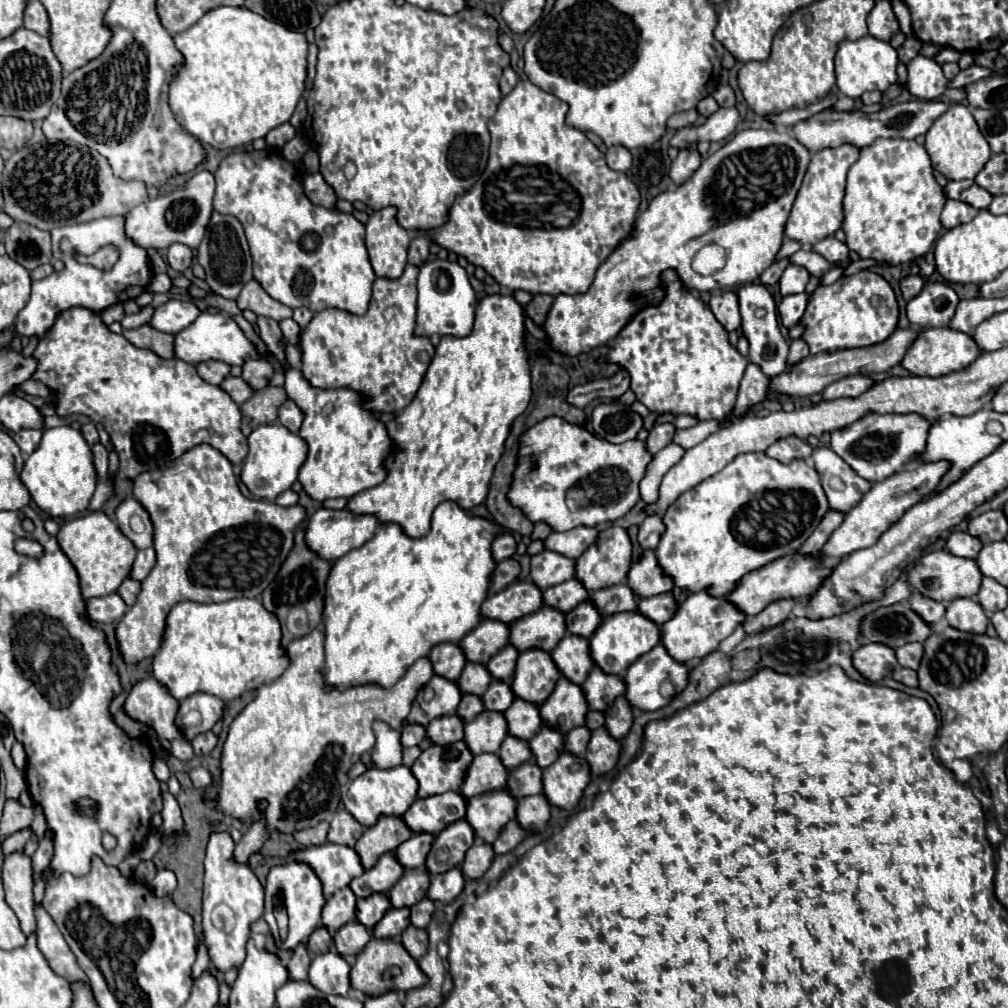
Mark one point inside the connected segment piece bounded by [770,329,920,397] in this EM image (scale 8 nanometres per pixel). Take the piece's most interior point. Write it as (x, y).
(812, 375)

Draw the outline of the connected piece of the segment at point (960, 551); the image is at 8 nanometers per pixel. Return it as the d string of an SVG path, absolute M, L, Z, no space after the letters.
M952 531L950 537L946 539L946 551L956 557L974 559L980 549L982 549L982 543L976 537L970 537L968 533L962 533L962 531Z

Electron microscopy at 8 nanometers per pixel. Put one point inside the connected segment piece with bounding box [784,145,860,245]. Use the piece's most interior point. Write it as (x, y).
(817, 213)

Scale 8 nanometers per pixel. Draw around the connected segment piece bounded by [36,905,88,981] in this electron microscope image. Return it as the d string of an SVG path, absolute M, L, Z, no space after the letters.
M36 905L36 919L38 919L38 947L48 959L50 967L68 981L88 981L84 971L78 967L74 953L70 951L68 943L64 941L62 933L58 931L56 923L50 919L42 905Z

